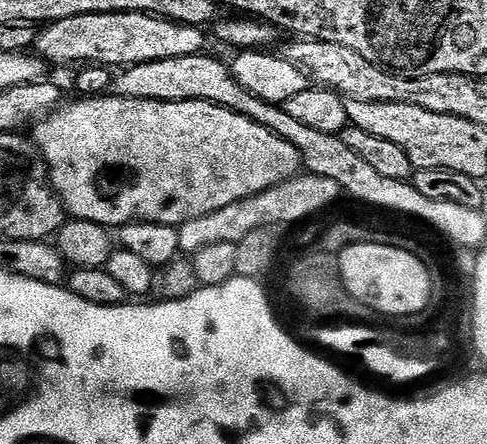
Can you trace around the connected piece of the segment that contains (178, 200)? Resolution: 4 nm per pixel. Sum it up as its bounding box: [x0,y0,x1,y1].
[33,95,301,227]

